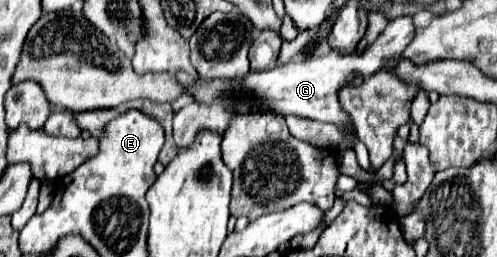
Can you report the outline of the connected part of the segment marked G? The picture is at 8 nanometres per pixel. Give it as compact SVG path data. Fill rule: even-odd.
M399 17L395 21L389 21L385 31L363 53L345 53L343 55L343 53L331 51L331 49L325 51L325 47L323 47L323 51L319 51L319 55L315 55L311 59L295 57L291 63L287 63L283 67L275 67L271 71L263 71L263 73L249 73L243 79L243 83L247 83L247 89L251 89L255 103L271 103L271 107L275 107L275 111L279 111L279 115L297 115L297 117L305 117L305 119L313 119L313 121L321 121L321 123L333 123L349 137L355 133L355 127L339 103L339 91L343 87L351 85L351 81L355 77L365 79L369 75L377 73L379 69L383 69L391 59L399 57L405 51L405 47L411 43L413 35L415 35L413 19Z

